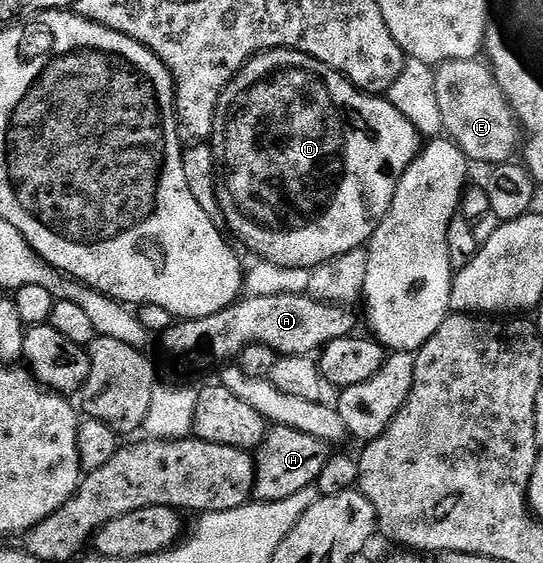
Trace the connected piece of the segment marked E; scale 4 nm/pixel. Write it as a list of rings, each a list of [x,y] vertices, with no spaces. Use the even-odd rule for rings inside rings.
[[[476,58],[438,65],[434,73],[444,133],[467,155],[468,161],[475,163],[476,160],[486,166],[514,161],[521,148],[521,125],[490,67],[482,59]]]

